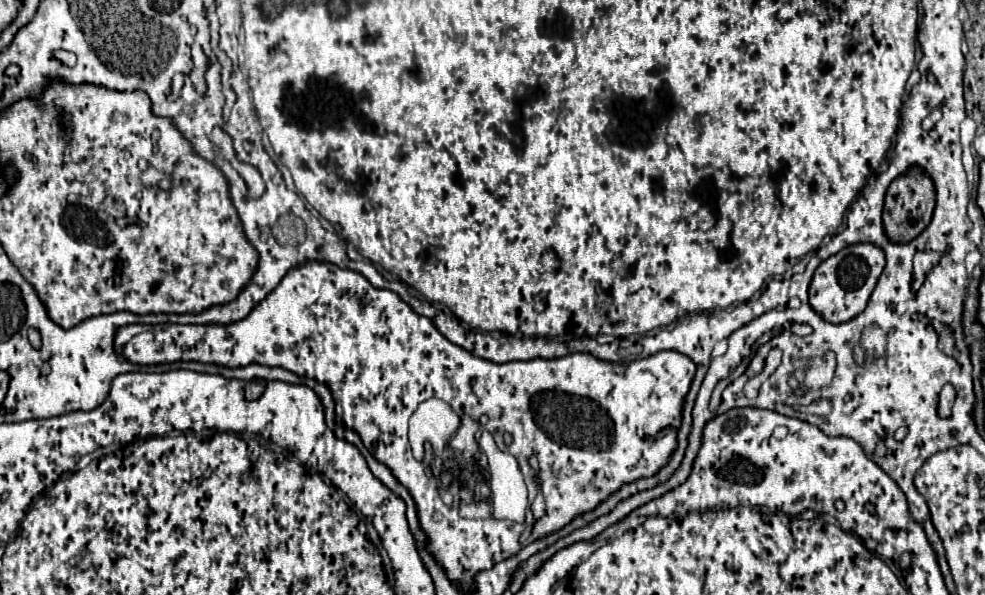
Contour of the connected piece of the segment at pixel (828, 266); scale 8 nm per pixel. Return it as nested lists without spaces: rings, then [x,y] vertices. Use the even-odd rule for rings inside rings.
[[[858,243],[858,245],[844,247],[836,255],[822,261],[814,271],[808,289],[810,307],[828,323],[846,323],[854,319],[866,309],[868,299],[878,283],[878,277],[882,275],[884,263],[886,263],[884,251],[872,243]]]

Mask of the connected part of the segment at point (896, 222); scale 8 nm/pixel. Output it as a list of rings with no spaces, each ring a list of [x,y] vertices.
[[[910,169],[906,175],[898,177],[892,181],[886,193],[886,203],[884,203],[884,213],[882,213],[882,225],[892,243],[910,243],[916,239],[930,223],[932,211],[936,203],[936,193],[934,193],[934,183],[918,169]]]

